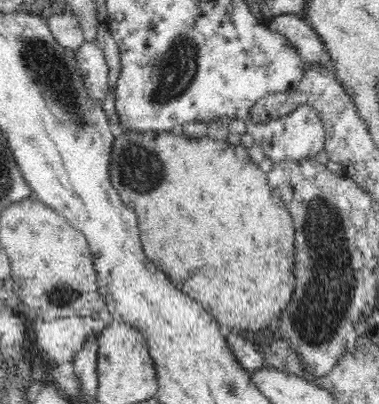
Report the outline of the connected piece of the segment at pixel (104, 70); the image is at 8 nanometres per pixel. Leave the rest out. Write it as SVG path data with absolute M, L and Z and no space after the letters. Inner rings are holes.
M85 41L76 53L76 62L82 71L83 83L88 88L88 94L96 100L96 104L102 105L110 88L109 68L104 53L97 44L88 41Z

